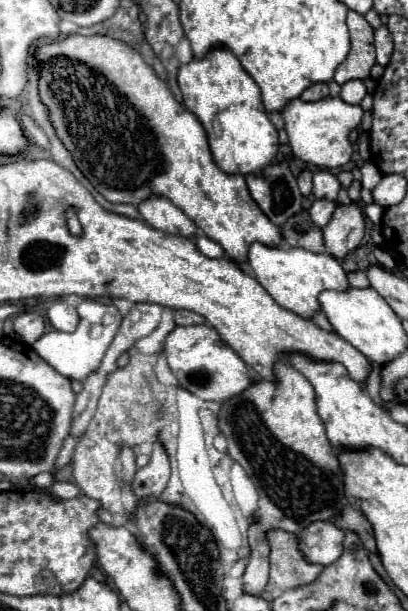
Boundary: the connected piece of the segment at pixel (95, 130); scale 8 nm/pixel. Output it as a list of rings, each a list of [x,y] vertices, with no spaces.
[[[70,34],[62,40],[62,46],[38,46],[34,60],[40,68],[40,100],[48,108],[48,118],[58,138],[66,150],[74,154],[72,158],[80,172],[108,202],[136,206],[146,200],[146,196],[166,196],[194,220],[208,238],[216,240],[232,260],[246,260],[252,242],[276,246],[282,240],[278,226],[274,226],[258,204],[254,204],[252,196],[248,196],[244,176],[226,174],[214,164],[200,120],[172,96],[166,80],[162,80],[132,46],[102,34]]]

